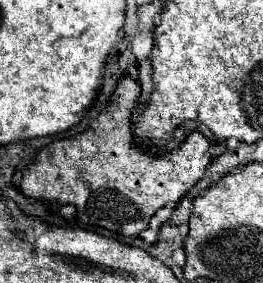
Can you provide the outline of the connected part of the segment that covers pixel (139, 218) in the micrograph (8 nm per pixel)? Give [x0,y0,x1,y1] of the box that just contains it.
[20,76,210,238]

